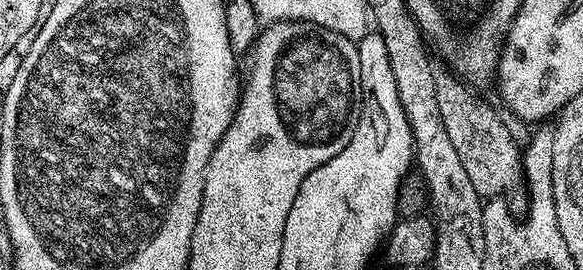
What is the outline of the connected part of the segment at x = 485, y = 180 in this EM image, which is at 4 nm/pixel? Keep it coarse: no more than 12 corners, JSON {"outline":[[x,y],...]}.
{"outline":[[445,68],[434,71],[441,133],[484,200],[521,187],[521,147]]}

